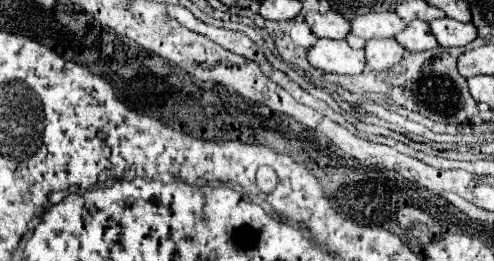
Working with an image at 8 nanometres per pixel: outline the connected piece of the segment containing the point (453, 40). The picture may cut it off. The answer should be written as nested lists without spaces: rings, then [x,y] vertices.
[[[441,18],[429,22],[429,26],[441,46],[467,46],[477,38],[477,28],[471,22],[465,24],[451,18]]]

